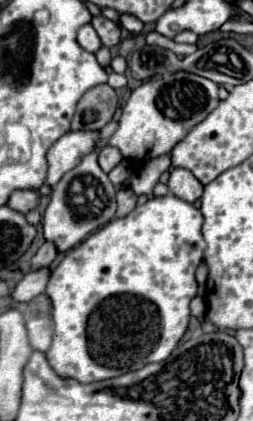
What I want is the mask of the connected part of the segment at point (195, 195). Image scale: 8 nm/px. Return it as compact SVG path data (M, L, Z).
M175 168L171 172L171 178L167 182L171 194L175 194L177 198L185 200L185 202L197 202L203 194L203 184L185 168Z

